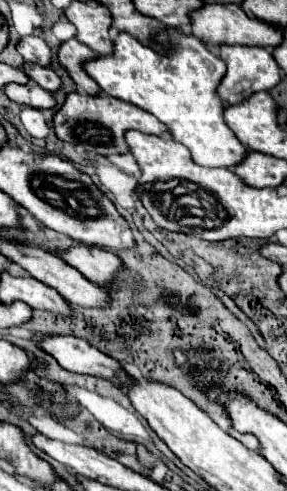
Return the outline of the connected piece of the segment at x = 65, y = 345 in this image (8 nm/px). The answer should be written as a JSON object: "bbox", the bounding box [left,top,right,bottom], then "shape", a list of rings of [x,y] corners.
{"bbox":[37,335,125,387],"shape":[[[47,335],[37,343],[45,353],[53,355],[55,361],[73,373],[87,373],[87,375],[97,375],[103,377],[117,387],[123,385],[125,373],[117,371],[113,375],[113,365],[119,365],[115,359],[109,355],[97,351],[93,345],[85,343],[79,337],[69,337],[69,335]]]}

